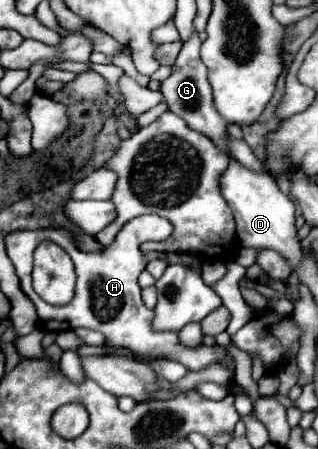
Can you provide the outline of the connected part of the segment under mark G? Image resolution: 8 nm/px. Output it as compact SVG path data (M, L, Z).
M193 31L191 39L183 43L183 49L173 65L173 73L161 83L161 93L169 105L169 109L173 109L175 115L179 115L181 119L185 119L185 123L193 129L203 133L205 137L209 137L229 159L233 159L233 155L229 153L229 137L227 137L227 123L225 119L215 111L213 107L213 95L211 95L211 85L207 81L207 69L199 59L199 47L201 47L201 39L197 35L197 31Z

